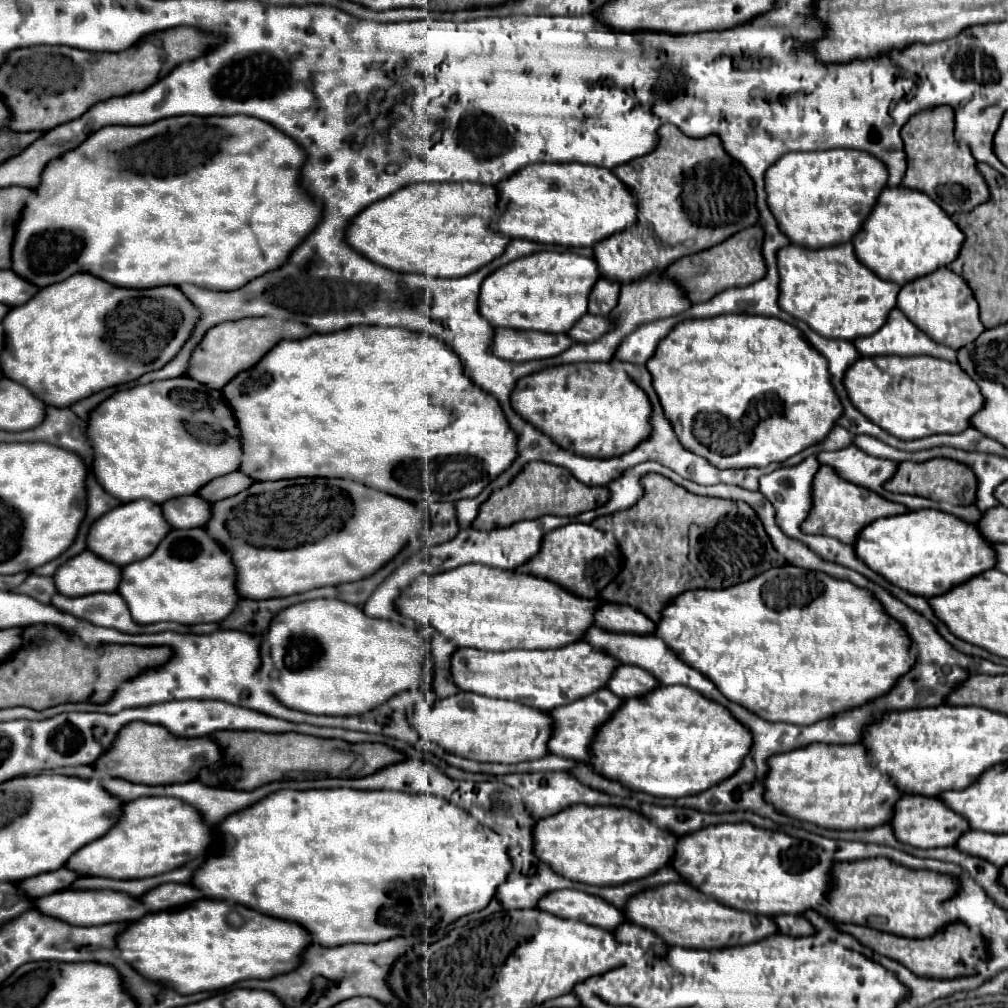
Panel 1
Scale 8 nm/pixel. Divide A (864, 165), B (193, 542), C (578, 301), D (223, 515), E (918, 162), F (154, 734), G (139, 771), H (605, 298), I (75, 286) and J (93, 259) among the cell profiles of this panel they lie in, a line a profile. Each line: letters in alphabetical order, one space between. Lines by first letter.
A
B
C
D
E
F G
H
I
J

